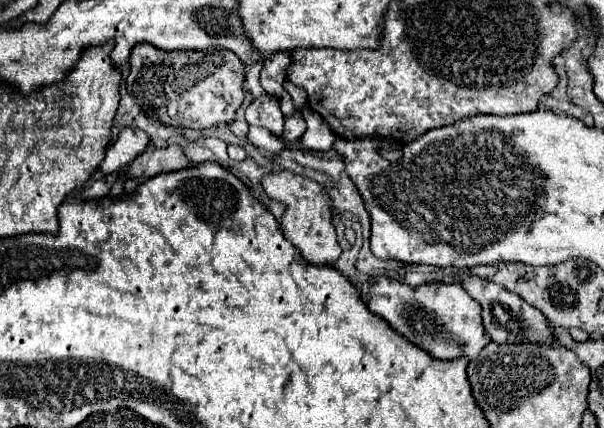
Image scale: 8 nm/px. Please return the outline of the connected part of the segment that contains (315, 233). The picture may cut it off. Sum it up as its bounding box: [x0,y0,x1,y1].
[263,169,341,264]

